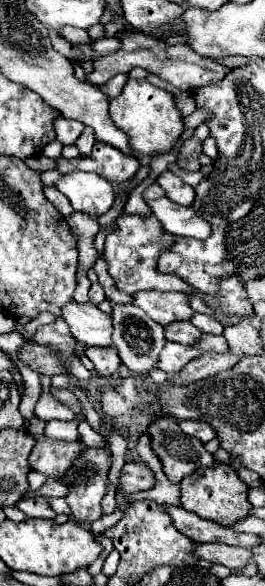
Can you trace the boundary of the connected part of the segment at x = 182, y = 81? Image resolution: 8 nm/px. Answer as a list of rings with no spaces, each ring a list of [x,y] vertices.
[[[116,16],[116,20],[120,24],[124,24],[120,28],[120,32],[124,32],[124,40],[122,40],[122,48],[118,52],[112,52],[108,56],[100,56],[94,60],[92,72],[86,72],[86,80],[88,82],[96,82],[96,86],[104,86],[112,76],[116,76],[118,72],[130,72],[132,66],[140,66],[146,72],[152,72],[156,76],[160,76],[162,80],[168,80],[170,84],[174,84],[180,90],[196,90],[204,84],[222,80],[224,72],[228,72],[226,66],[214,64],[212,60],[206,60],[202,56],[198,56],[192,48],[188,48],[188,44],[174,44],[174,46],[166,46],[162,40],[156,40],[154,36],[148,36],[144,32],[132,32],[132,28],[122,20],[122,16]]]

